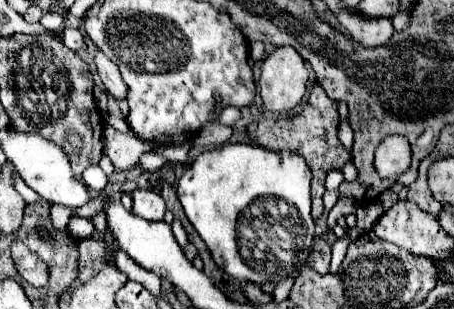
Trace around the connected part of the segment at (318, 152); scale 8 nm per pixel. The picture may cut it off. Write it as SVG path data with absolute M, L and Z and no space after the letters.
M316 83L314 89L310 91L308 103L304 105L304 109L290 117L290 119L264 119L258 123L252 123L248 127L248 135L252 141L256 141L258 145L266 147L266 149L288 149L288 151L298 151L300 155L304 155L310 171L312 171L312 217L318 217L324 213L324 205L322 205L322 195L326 191L324 187L324 179L326 173L330 169L342 169L344 163L348 161L340 161L340 153L342 153L342 145L338 141L338 103L328 99L328 95L324 93L324 89Z

